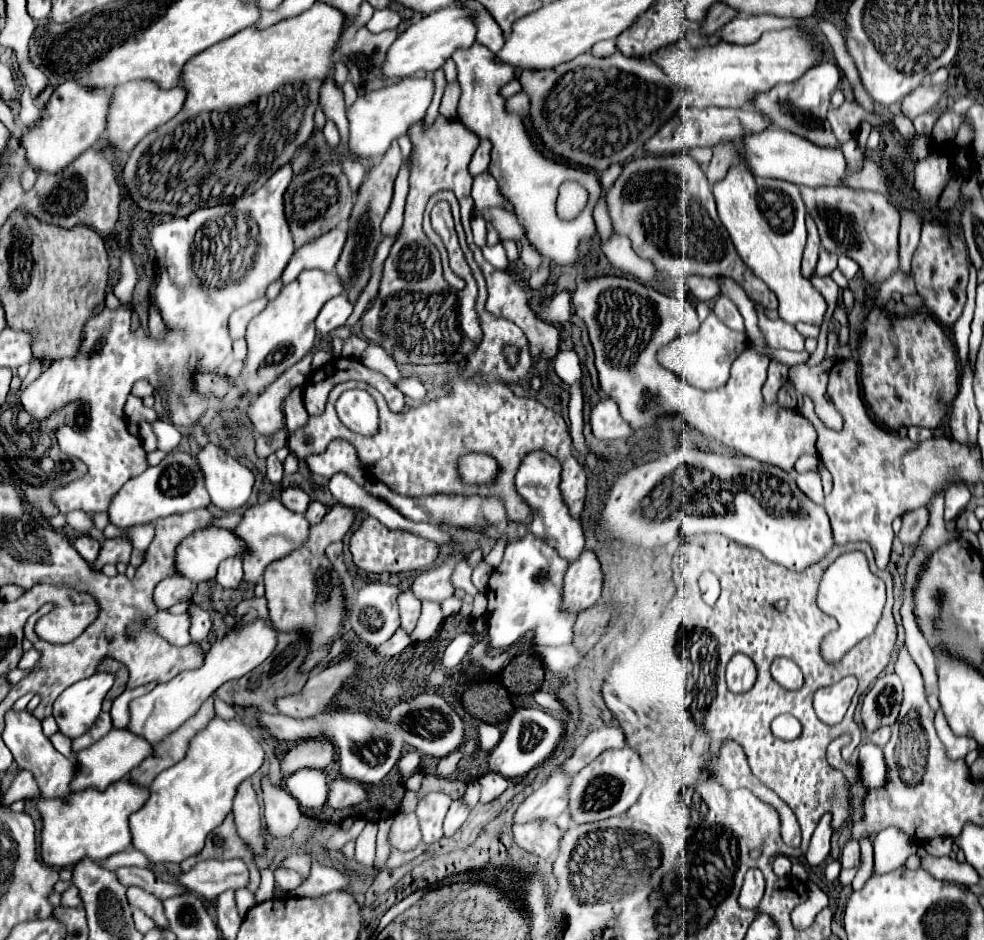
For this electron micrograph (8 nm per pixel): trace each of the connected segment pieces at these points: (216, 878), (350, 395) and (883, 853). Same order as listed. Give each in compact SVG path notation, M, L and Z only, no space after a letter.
M241 859L201 861L181 875L181 883L205 899L213 899L227 889L243 889L249 885L249 869Z
M345 391L335 403L335 411L341 423L355 433L373 435L377 431L377 407L367 391Z
M897 827L883 829L875 835L875 873L889 873L897 867L901 867L909 855L917 853L917 843L903 835Z

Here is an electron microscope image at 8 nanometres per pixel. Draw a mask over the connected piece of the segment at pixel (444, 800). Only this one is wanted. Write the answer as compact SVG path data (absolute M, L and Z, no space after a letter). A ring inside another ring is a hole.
M429 793L419 801L415 813L421 821L425 843L435 843L443 837L443 821L451 803L453 799L445 793Z

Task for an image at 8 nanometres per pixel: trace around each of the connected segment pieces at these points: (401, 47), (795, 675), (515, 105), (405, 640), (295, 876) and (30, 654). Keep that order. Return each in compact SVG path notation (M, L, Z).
M457 3L445 9L439 9L417 23L413 23L407 31L403 31L397 41L391 45L387 53L387 61L383 65L383 73L387 77L399 75L399 77L411 77L415 71L423 69L427 73L433 73L437 69L443 69L443 63L457 51L467 49L475 43L475 21L471 19L471 9Z
M785 657L773 661L773 679L783 689L789 689L789 691L795 691L795 689L799 689L803 685L801 669L791 659L785 659Z
M517 93L507 99L507 109L509 111L527 111L531 109L531 101L527 99L527 93Z
M399 629L399 633L391 641L387 641L387 643L383 643L383 645L377 647L377 653L381 657L395 657L395 655L403 653L409 647L409 643L411 643L409 635L403 629Z
M275 869L275 883L285 889L285 891L293 891L303 883L303 877L297 871L289 871L289 869Z
M29 649L29 651L25 651L25 655L21 657L21 661L19 661L19 669L31 669L31 667L35 667L35 663L41 659L41 651L37 651L37 649Z

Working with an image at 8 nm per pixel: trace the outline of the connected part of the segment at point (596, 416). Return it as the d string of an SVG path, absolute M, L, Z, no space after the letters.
M611 399L599 401L591 413L589 413L589 423L593 427L593 435L597 439L605 441L617 441L617 439L629 439L633 435L631 427L621 419L617 411L617 403Z

